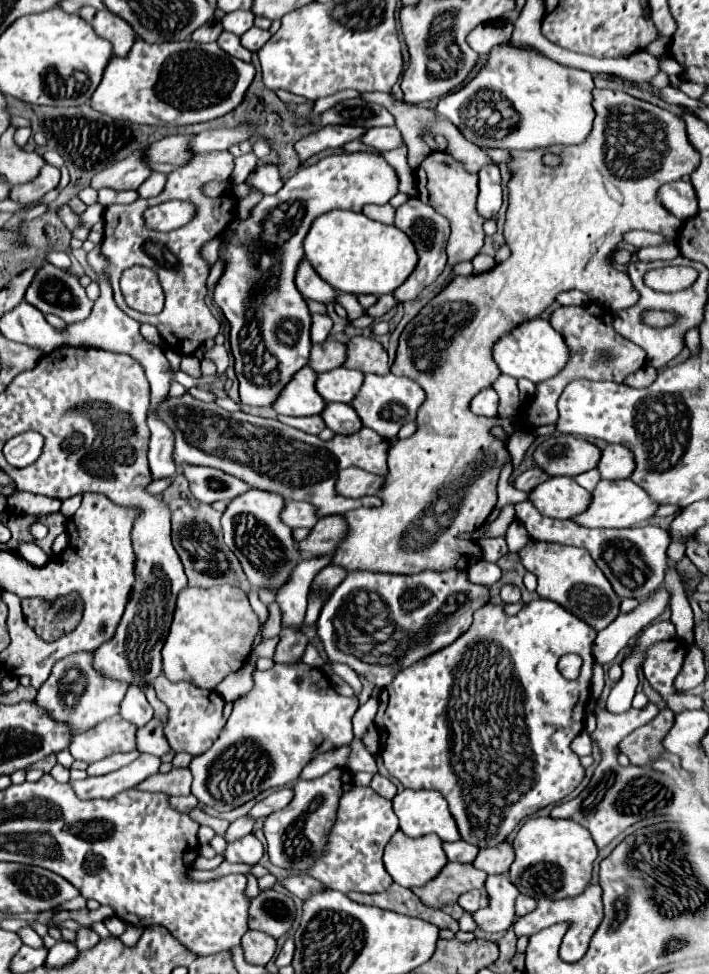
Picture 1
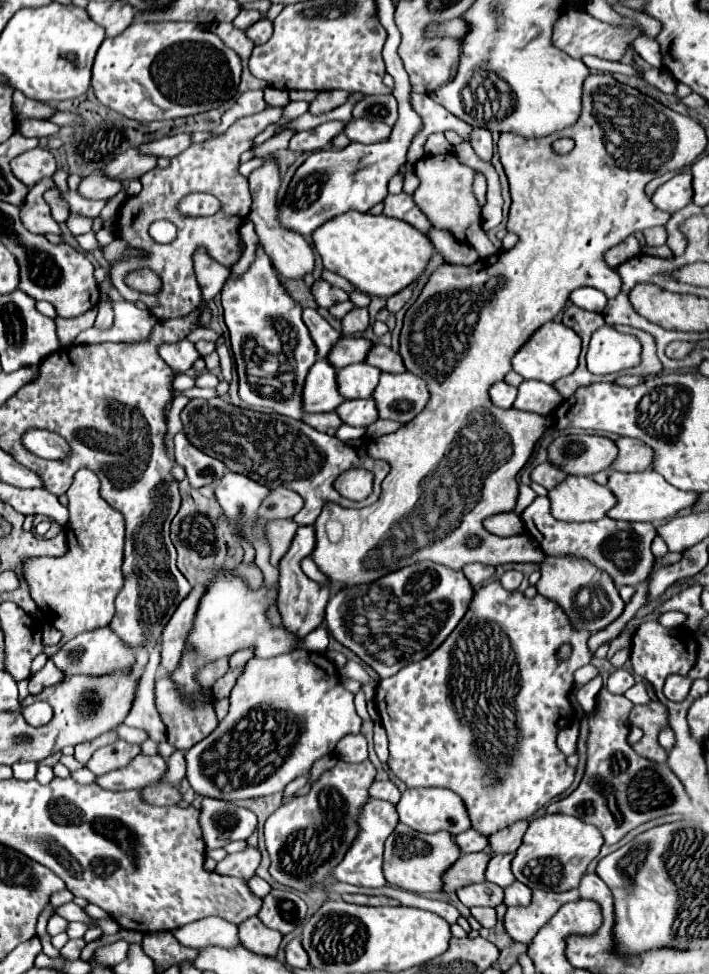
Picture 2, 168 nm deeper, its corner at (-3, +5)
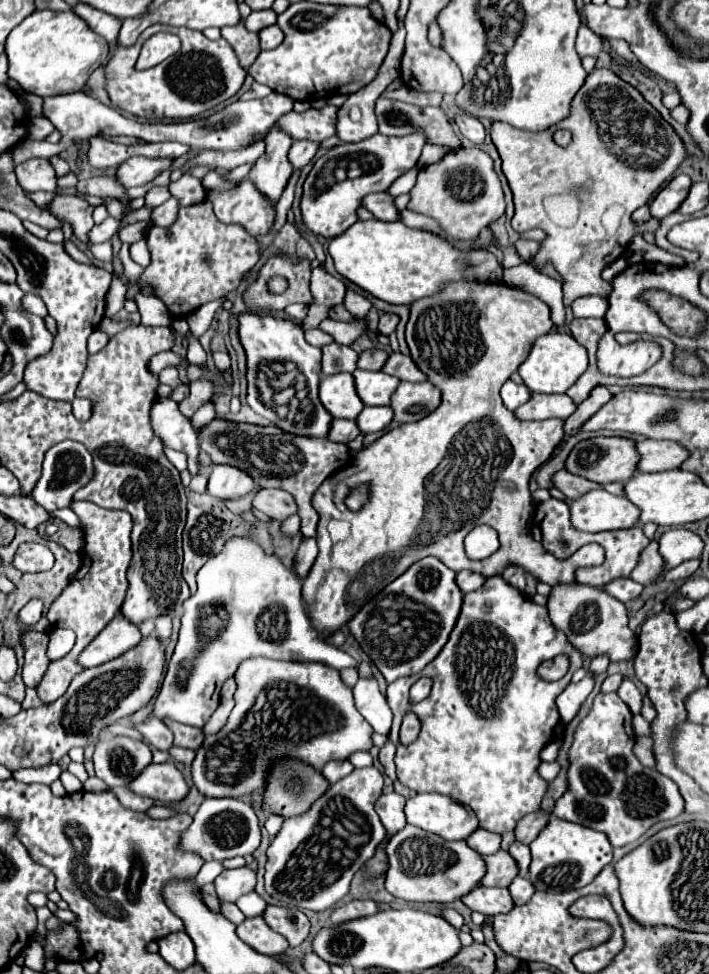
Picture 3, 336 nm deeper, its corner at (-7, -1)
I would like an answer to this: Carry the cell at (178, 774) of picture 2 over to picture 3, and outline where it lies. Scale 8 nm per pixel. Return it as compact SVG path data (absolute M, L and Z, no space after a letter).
M172 747L168 753L172 755L172 759L176 763L184 763L184 765L190 765L194 761L194 755L196 755L194 749L182 749L182 747Z

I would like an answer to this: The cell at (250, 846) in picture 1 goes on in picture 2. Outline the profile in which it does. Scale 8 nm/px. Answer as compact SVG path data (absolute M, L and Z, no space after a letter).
M248 845L244 851L226 855L218 865L216 871L220 875L232 875L232 877L242 877L242 879L250 879L256 873L256 867L260 865L260 851L258 847Z

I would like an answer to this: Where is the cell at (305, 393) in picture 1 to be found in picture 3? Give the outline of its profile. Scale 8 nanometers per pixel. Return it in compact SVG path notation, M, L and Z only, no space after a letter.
M326 375L320 381L320 401L332 417L356 419L364 409L362 399L354 391L352 375Z

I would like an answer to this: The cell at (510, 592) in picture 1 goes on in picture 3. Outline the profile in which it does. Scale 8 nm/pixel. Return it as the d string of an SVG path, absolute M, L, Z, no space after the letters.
M508 565L508 567L502 571L502 577L504 577L504 579L510 583L510 585L518 587L520 591L526 587L524 569L522 569L522 567L518 567L518 565Z

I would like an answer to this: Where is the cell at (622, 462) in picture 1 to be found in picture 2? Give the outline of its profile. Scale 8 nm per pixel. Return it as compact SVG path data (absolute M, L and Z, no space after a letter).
M620 437L616 441L618 445L618 457L612 463L612 471L622 471L622 473L632 473L632 471L644 471L650 469L652 465L652 449L638 441L638 439L630 439L630 437Z

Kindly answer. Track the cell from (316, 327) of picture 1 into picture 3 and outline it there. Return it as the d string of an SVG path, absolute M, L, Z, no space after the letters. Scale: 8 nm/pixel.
M330 343L322 347L322 375L334 375L334 373L354 373L358 363L358 353L352 347Z

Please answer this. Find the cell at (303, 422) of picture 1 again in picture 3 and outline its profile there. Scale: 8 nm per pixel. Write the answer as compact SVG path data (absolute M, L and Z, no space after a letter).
M334 419L332 421L332 427L330 427L330 433L328 433L328 439L334 441L334 443L348 445L358 435L360 435L360 429L358 429L356 421L350 421L350 419Z

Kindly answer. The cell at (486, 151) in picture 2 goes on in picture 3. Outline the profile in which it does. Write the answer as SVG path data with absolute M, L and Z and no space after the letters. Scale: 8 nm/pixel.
M460 111L460 113L454 117L454 123L458 125L460 133L462 133L466 139L470 139L470 141L474 141L474 143L482 143L482 141L484 141L486 129L484 129L484 125L482 125L476 117L466 115L466 113Z

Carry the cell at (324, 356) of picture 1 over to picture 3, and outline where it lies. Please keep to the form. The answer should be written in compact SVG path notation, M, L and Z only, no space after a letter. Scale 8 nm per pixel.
M374 349L374 351L364 351L358 359L358 367L366 371L380 371L386 363L388 353L384 349Z

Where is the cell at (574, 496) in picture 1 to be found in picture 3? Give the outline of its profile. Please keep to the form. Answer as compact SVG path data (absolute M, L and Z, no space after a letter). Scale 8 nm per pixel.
M604 489L590 491L580 499L570 501L572 525L586 533L630 529L638 525L638 507L626 497L606 493Z

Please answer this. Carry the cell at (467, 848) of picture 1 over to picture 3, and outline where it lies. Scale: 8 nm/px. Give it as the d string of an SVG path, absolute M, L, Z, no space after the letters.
M476 829L466 841L480 855L492 855L492 853L496 853L500 849L502 835L492 833L492 831L486 831L486 829Z

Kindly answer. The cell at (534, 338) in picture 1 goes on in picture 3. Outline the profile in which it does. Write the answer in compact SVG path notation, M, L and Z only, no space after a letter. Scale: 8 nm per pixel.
M546 333L536 339L536 343L530 349L530 355L520 365L518 373L524 385L534 393L566 393L566 389L578 381L578 377L586 371L586 367L588 367L586 349L578 341L574 341L572 335Z

